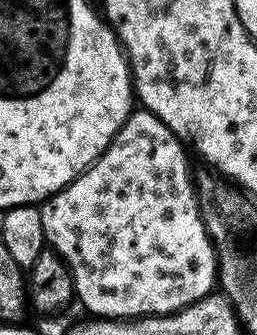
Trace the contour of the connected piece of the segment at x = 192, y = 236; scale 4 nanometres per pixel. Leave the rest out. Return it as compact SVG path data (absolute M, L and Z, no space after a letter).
M143 109L133 110L122 125L122 129L118 129L118 133L112 138L112 144L92 162L91 167L81 173L73 183L68 184L63 191L39 204L45 244L63 257L68 272L72 275L73 292L77 300L80 299L89 310L89 314L99 318L143 318L146 315L168 315L189 307L192 303L197 303L202 297L211 294L217 286L216 248L204 224L198 187L194 179L192 183L192 175L188 172L188 155L184 152L184 147L182 140L170 128L162 125L162 121L154 117L154 113Z

